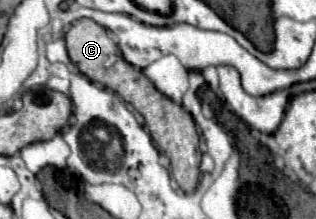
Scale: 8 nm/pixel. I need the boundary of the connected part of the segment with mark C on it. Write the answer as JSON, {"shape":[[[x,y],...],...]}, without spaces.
{"shape":[[[92,19],[76,21],[66,31],[64,39],[66,39],[70,61],[80,69],[82,75],[86,75],[88,79],[104,85],[106,89],[112,89],[112,91],[120,93],[122,99],[126,103],[130,103],[144,117],[146,129],[152,135],[152,141],[172,161],[170,165],[172,165],[174,181],[178,183],[178,187],[184,193],[192,193],[196,189],[196,185],[198,185],[198,179],[200,179],[198,165],[200,165],[202,153],[198,149],[200,137],[198,137],[198,131],[196,131],[196,125],[194,125],[194,119],[190,117],[190,113],[186,113],[180,105],[176,105],[174,101],[164,97],[150,83],[150,79],[146,79],[146,75],[140,69],[136,69],[130,63],[126,63],[122,59],[122,53],[116,47],[116,43],[106,33],[106,29],[100,27],[98,23],[94,23]]]}

